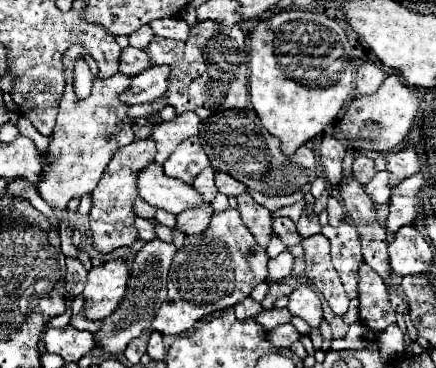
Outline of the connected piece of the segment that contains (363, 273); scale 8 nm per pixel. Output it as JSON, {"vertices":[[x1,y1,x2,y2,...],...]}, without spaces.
{"vertices":[[361,264,359,268,359,300,361,322,367,328,383,332,389,324,397,320,397,312,391,308,389,292,383,278,375,274,375,270,371,270,371,266,367,264]]}

